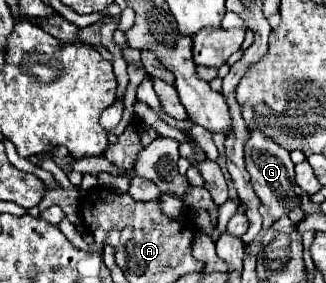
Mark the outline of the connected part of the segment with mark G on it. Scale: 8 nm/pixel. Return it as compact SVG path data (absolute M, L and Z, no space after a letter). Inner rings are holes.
M251 132L249 140L245 142L245 164L251 174L251 184L255 188L255 194L259 196L261 204L267 208L267 214L271 214L273 220L289 216L297 226L305 218L303 208L299 208L299 196L303 196L303 190L295 182L295 172L289 152L277 146L275 142L267 140L261 132Z

